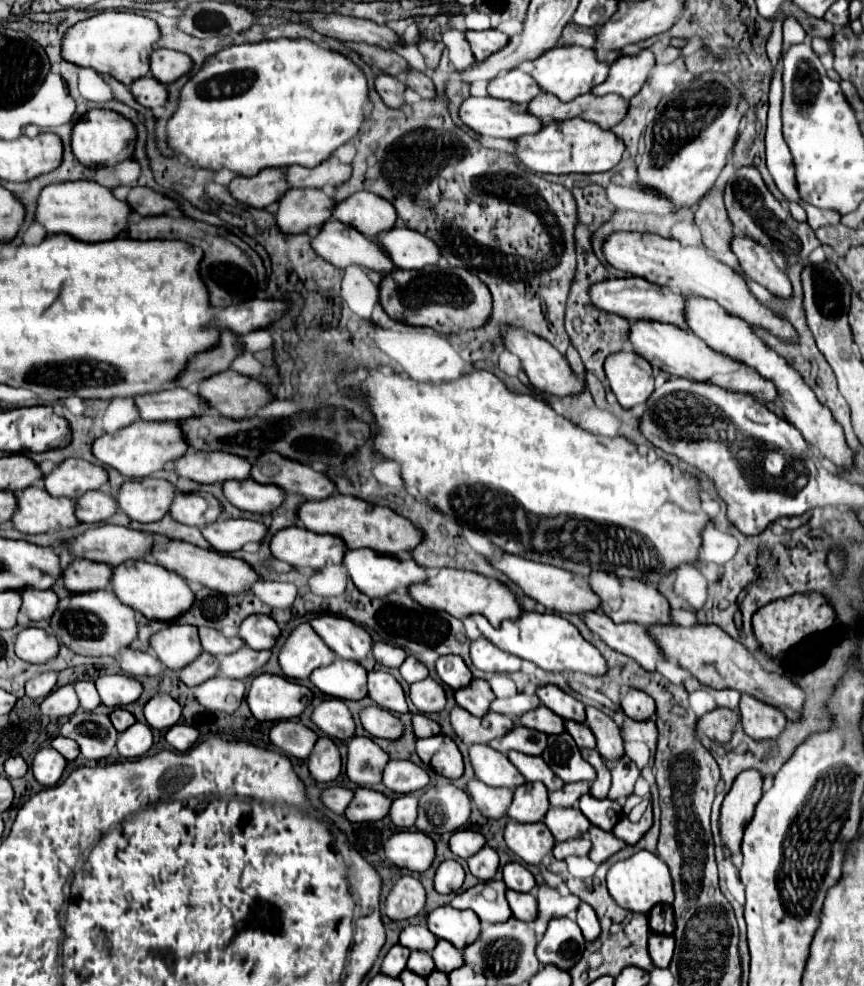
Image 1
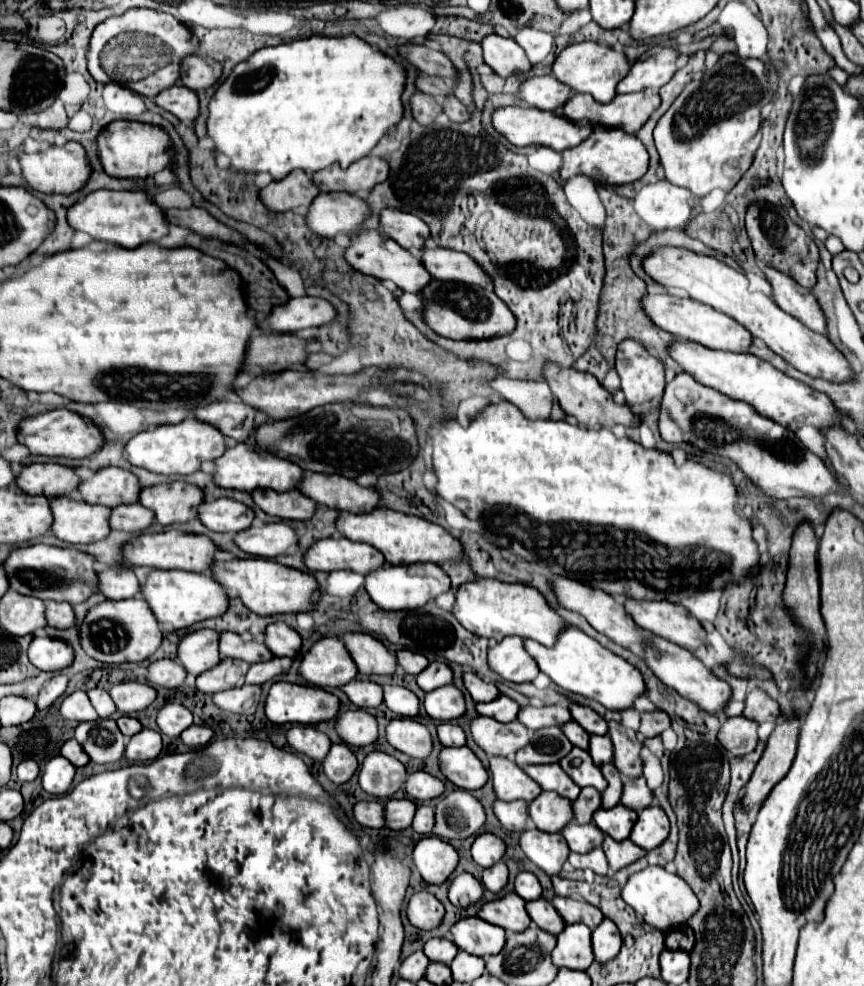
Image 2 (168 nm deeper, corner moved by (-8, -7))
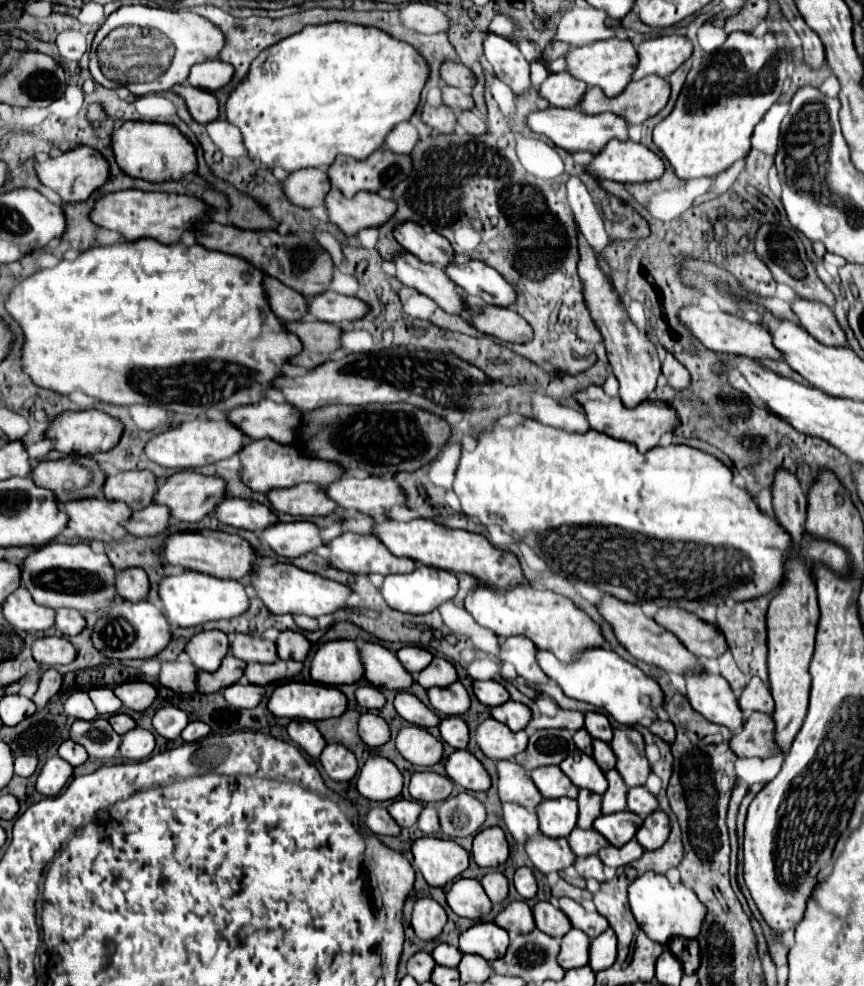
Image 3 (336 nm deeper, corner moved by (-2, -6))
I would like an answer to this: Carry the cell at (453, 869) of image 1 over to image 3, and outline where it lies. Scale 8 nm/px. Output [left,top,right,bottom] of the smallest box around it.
[447,878,491,918]

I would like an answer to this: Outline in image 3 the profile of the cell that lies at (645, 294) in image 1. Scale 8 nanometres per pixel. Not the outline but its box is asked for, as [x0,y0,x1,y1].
[677,306,779,360]

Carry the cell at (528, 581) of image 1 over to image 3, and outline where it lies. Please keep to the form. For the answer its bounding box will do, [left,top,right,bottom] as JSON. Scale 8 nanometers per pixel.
[595,596,701,674]

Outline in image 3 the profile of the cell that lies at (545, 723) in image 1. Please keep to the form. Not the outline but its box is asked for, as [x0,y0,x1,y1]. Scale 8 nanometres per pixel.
[573,728,593,754]

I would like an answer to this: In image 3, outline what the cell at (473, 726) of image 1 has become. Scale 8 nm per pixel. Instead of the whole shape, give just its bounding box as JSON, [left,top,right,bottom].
[475,718,527,760]

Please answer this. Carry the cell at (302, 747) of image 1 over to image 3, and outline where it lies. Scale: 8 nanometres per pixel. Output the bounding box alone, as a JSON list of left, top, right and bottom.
[287,720,327,758]

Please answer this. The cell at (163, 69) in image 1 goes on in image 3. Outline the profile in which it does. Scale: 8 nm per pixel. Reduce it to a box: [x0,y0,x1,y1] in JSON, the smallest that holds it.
[187,60,233,92]

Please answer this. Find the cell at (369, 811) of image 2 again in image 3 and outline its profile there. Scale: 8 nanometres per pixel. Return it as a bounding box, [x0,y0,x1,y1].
[365,808,399,836]

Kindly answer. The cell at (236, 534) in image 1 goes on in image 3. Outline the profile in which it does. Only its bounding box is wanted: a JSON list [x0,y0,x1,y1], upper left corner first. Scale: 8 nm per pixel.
[257,522,323,558]

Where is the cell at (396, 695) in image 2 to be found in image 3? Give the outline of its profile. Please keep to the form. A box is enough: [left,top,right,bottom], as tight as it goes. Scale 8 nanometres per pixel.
[393,690,441,728]

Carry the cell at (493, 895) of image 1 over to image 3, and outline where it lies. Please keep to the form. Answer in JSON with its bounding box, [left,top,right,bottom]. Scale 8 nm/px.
[495,900,535,934]

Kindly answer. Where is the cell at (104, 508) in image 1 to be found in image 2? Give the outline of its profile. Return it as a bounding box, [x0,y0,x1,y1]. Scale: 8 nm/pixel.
[109,503,155,533]

